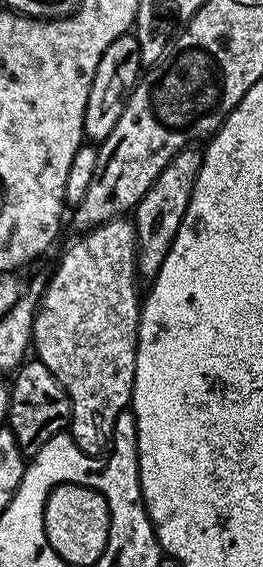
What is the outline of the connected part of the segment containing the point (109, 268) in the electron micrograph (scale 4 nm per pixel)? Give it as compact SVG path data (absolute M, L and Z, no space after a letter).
M129 220L106 222L104 226L90 229L78 242L71 243L53 270L53 279L41 298L41 307L35 310L32 349L35 354L37 350L36 357L47 364L65 390L71 411L71 430L78 439L93 438L96 434L112 435L117 429L118 418L126 413L133 396L137 324L141 321L142 303L139 294L137 298L137 232L132 221L125 221Z

